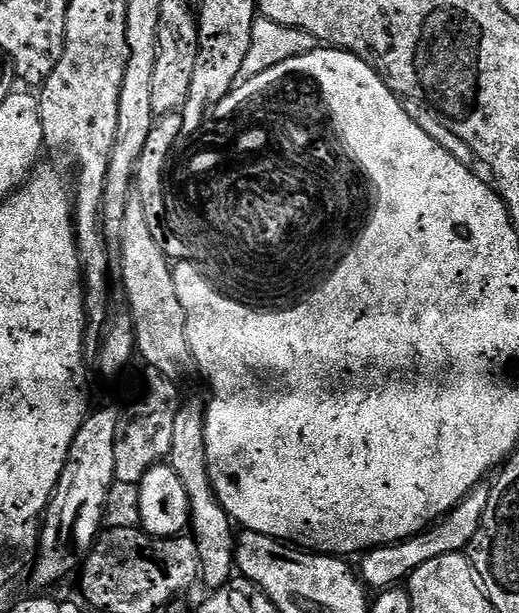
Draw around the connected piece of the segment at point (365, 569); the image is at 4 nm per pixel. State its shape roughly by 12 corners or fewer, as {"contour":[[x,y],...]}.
{"contour":[[480,485],[442,519],[362,556],[372,592],[402,584],[425,561],[466,552],[485,517]]}

